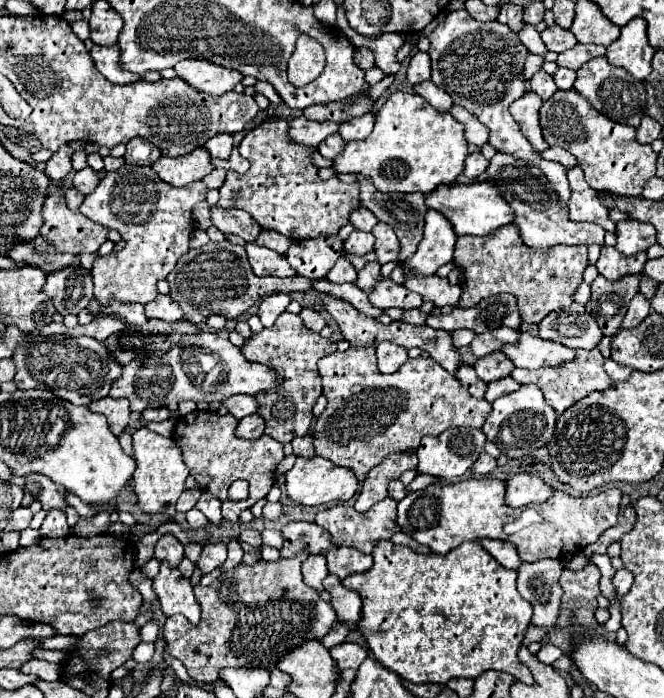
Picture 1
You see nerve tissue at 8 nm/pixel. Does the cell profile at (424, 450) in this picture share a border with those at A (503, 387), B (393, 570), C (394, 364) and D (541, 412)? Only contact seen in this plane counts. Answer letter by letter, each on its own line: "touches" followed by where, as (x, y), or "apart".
A: apart
B: apart
C: apart
D: touches (483, 433)

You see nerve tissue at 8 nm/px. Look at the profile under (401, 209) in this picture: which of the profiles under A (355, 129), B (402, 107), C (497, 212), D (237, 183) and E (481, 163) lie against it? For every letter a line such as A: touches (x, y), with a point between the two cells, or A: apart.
A: apart
B: touches (395, 191)
C: touches (424, 202)
D: touches (358, 194)
E: apart

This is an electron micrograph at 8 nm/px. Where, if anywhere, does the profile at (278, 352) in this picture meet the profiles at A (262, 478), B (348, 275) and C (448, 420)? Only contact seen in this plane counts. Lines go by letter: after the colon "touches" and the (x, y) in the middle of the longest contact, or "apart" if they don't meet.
A: touches (273, 438)
B: apart
C: touches (318, 370)

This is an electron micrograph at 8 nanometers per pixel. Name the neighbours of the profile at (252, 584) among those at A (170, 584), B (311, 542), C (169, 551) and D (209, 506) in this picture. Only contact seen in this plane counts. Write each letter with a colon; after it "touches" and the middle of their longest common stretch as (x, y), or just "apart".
A: touches (186, 616)
B: touches (296, 554)
C: apart
D: apart

